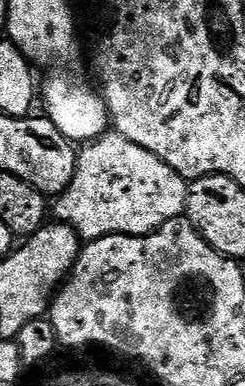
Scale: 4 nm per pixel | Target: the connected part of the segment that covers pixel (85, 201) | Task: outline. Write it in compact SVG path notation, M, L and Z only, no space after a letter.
M104 133L86 144L75 160L73 181L53 203L53 215L58 222L65 223L78 233L80 240L90 241L106 235L150 235L165 221L178 219L187 209L188 180L183 179L161 157L133 145L117 133Z

